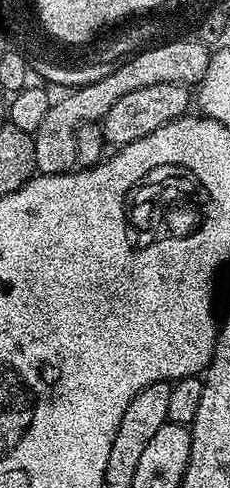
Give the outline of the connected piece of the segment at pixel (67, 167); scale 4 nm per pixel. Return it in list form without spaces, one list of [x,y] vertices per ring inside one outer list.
[[[193,44],[168,45],[167,48],[154,45],[152,49],[142,49],[133,52],[133,54],[133,57],[125,65],[120,63],[115,66],[106,83],[73,88],[63,94],[65,97],[61,101],[60,98],[53,100],[50,111],[46,111],[46,119],[42,119],[42,124],[38,126],[38,131],[32,134],[34,139],[34,163],[36,164],[37,174],[73,172],[77,168],[76,132],[80,125],[103,122],[106,111],[110,111],[110,107],[114,103],[118,103],[118,99],[122,99],[122,95],[126,95],[130,91],[138,91],[138,87],[150,87],[154,83],[178,83],[189,87],[195,86],[206,75],[209,58],[209,55],[205,53],[204,49],[201,49],[200,45]]]

